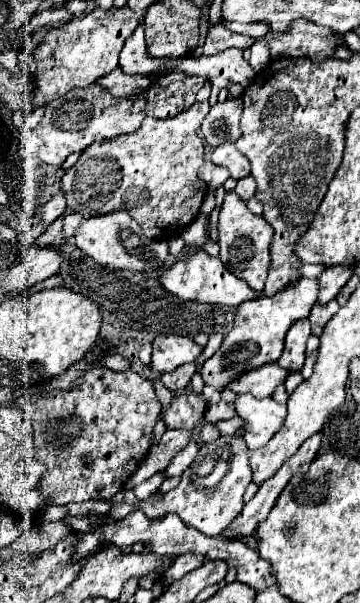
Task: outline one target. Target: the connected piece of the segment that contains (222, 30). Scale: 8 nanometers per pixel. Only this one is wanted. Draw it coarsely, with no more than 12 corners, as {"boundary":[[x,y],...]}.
{"boundary":[[225,23],[209,29],[203,53],[249,49],[255,37],[231,33]]}

